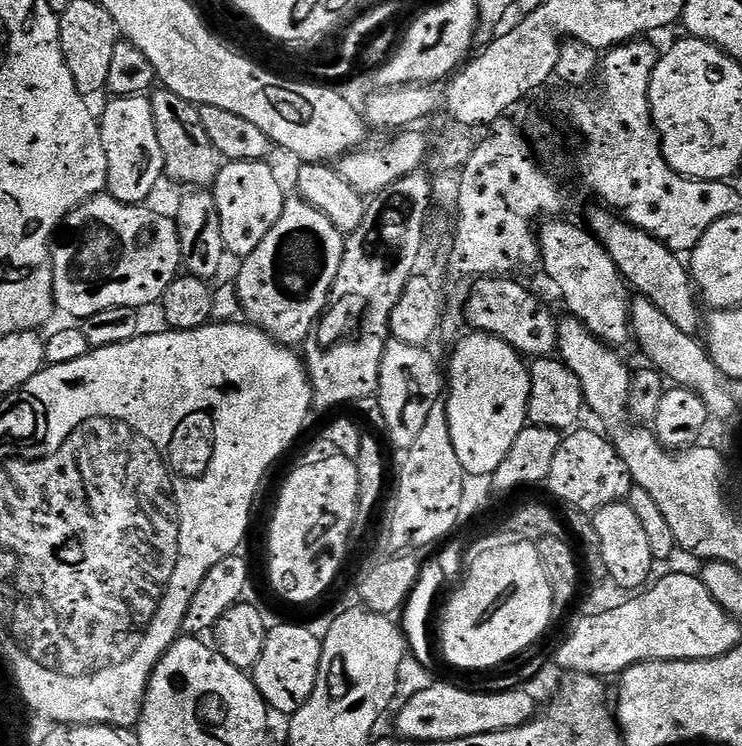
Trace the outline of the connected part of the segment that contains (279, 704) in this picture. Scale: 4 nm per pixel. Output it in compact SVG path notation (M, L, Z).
M273 623L269 627L262 658L258 658L250 675L273 713L281 712L284 718L290 718L310 698L318 678L321 647L321 637L300 624Z

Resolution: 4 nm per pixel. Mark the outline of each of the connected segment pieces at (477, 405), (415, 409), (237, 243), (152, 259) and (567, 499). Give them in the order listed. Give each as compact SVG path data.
M479 330L460 341L452 352L452 361L446 364L446 407L450 422L450 442L454 442L454 450L458 453L458 462L462 462L465 473L469 477L491 477L492 473L502 466L502 458L510 454L510 446L514 446L514 438L522 434L528 424L528 403L530 402L530 368L502 338Z
M389 339L382 354L378 393L380 412L384 415L384 424L388 427L393 446L401 450L414 446L414 438L418 438L422 426L426 426L430 410L434 410L434 406L442 400L442 368L436 365L435 358L428 351L427 347L406 346L406 342Z
M229 160L221 167L210 191L218 208L225 253L232 255L233 252L237 258L254 254L254 250L262 246L262 238L266 238L266 234L274 230L278 218L282 218L286 193L270 165L263 160Z
M101 194L79 204L64 219L58 243L52 248L52 289L61 313L73 316L76 319L73 321L82 322L94 314L102 314L102 310L144 310L147 304L159 305L163 301L166 290L182 272L179 230L171 215L163 216L148 207L123 204L113 196Z
M584 427L569 431L561 439L558 454L554 454L554 463L550 466L546 488L562 503L569 504L569 509L591 514L602 510L604 506L627 501L634 485L630 470L626 470L626 462L622 462L607 435L600 433L599 436Z

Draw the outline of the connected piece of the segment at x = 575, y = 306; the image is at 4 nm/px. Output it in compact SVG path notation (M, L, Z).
M548 218L539 225L538 239L542 269L544 268L545 274L552 279L553 286L564 295L564 304L572 311L569 313L575 319L581 320L586 330L590 330L590 334L594 334L603 344L609 346L620 346L616 344L631 341L633 339L631 326L633 297L628 296L628 292L630 293L628 281L624 279L618 266L614 266L604 245L592 235L591 231L584 229L583 232L578 225L566 224L562 221L563 219L560 218Z

